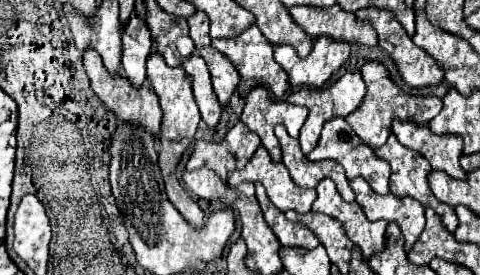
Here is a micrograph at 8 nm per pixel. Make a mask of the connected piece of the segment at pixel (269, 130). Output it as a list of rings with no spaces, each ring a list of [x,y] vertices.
[[[255,87],[245,101],[245,109],[241,115],[241,121],[261,137],[263,147],[269,151],[271,161],[281,161],[281,149],[279,141],[273,133],[273,127],[277,123],[283,123],[287,133],[291,137],[299,137],[299,131],[307,119],[307,109],[293,105],[289,101],[277,101],[269,95],[267,89]]]

